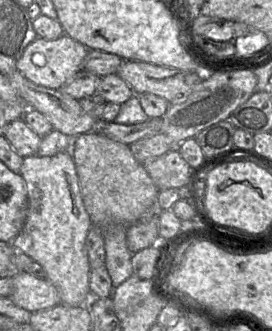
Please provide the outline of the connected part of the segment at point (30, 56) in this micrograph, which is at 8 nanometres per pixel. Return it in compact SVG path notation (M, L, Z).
M63 34L55 40L37 37L24 49L16 63L17 70L33 83L51 89L60 89L83 69L89 49L79 41Z

